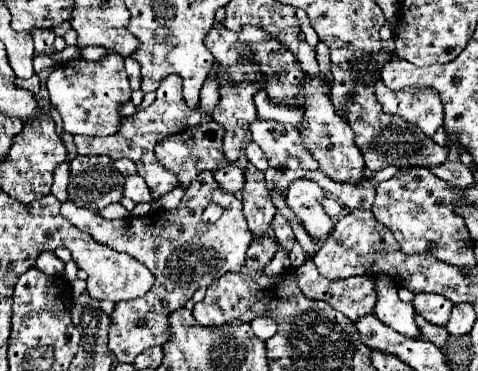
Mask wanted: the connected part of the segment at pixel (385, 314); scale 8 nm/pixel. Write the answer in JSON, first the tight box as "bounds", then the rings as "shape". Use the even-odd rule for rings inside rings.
{"bounds":[375,275,421,339],"shape":[[[377,275],[375,287],[377,287],[377,305],[375,305],[377,319],[381,323],[387,323],[401,335],[419,339],[421,333],[415,323],[415,309],[411,303],[403,303],[397,297],[397,287],[393,285],[393,281],[387,279],[385,275]]]}

